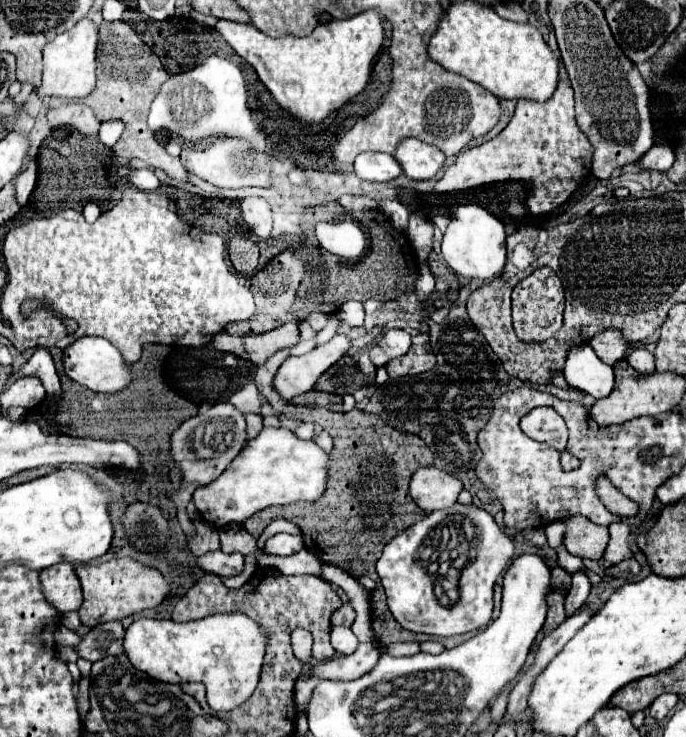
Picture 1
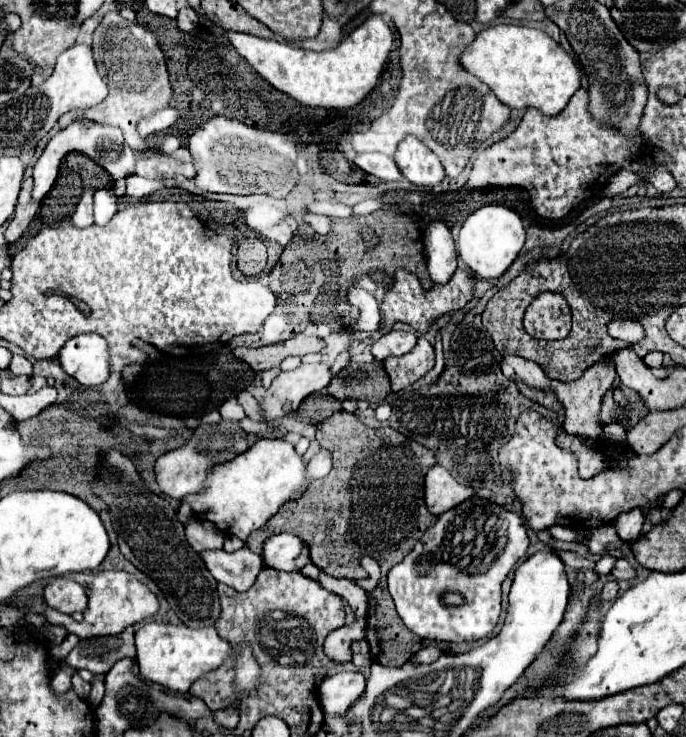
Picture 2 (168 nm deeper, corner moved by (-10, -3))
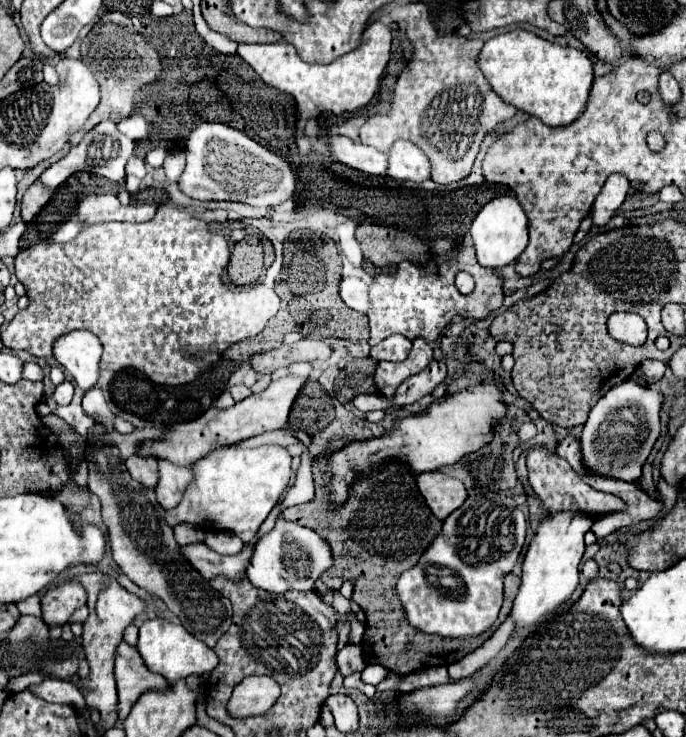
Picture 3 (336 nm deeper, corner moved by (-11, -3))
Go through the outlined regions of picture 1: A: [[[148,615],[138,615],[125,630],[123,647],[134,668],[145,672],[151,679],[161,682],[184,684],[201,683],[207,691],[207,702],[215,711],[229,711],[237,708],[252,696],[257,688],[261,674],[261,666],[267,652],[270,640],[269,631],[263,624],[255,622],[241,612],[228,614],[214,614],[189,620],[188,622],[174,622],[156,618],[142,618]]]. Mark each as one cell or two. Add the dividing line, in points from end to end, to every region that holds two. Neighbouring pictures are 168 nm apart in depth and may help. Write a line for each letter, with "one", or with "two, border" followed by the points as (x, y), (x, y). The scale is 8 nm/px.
A: one

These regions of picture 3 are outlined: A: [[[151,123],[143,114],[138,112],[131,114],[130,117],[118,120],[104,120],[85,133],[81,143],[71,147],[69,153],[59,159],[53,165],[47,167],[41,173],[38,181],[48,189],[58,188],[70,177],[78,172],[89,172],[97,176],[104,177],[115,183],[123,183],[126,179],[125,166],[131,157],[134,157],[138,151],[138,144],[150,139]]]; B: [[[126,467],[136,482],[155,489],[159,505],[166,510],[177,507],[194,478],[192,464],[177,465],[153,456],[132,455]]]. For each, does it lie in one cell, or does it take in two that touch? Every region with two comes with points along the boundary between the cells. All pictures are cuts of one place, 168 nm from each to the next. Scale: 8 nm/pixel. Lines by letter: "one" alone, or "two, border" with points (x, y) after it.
A: two, border (116, 122), (116, 126), (137, 144)
B: two, border (158, 459), (158, 476), (154, 488)

